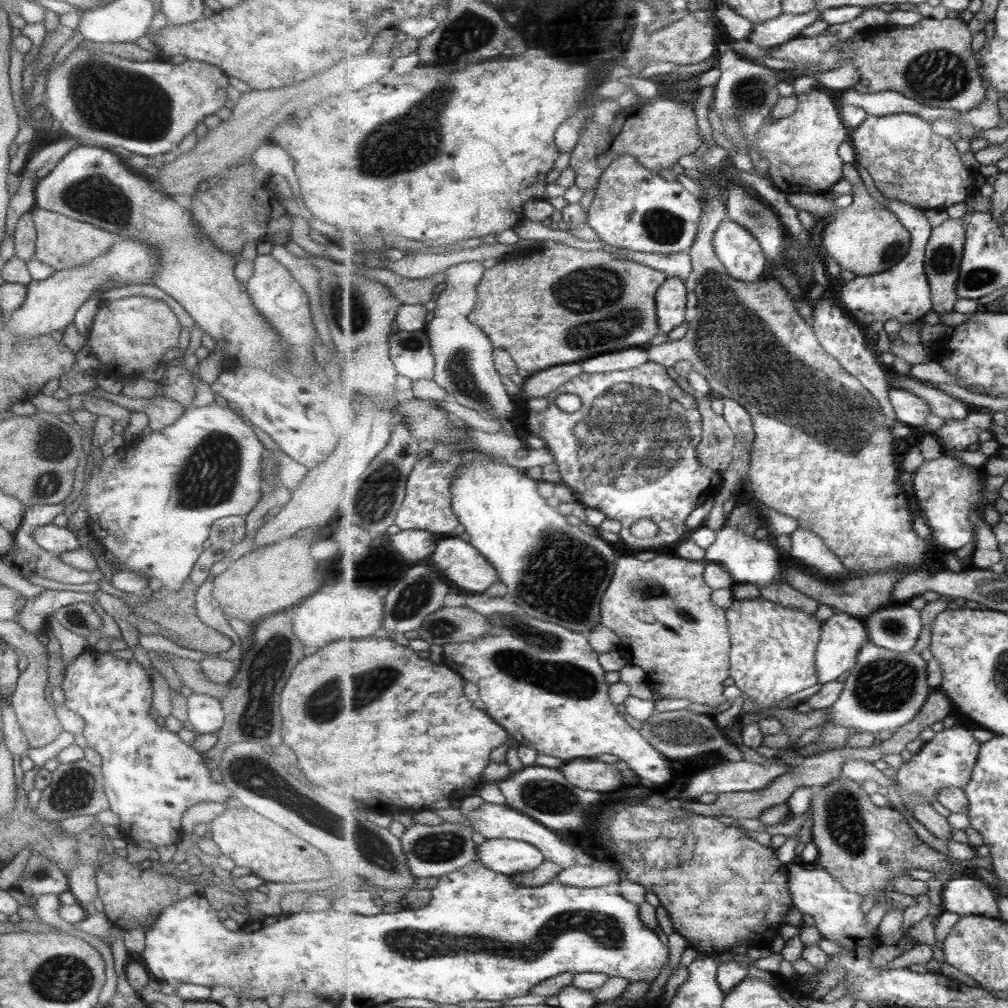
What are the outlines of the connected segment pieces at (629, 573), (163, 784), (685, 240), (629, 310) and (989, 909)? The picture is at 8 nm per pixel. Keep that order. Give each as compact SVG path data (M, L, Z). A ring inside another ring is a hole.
M666 552L661 554L657 553L657 556L652 560L647 560L647 562L643 562L643 560L637 560L637 558L631 557L620 557L616 562L617 568L615 571L615 575L609 589L605 596L603 596L602 602L602 624L603 626L607 626L609 630L613 630L617 636L621 637L621 648L619 653L628 661L628 664L633 664L633 666L639 666L644 671L643 682L651 690L653 693L657 693L663 698L667 699L685 699L689 700L689 702L693 702L701 705L708 706L719 706L723 704L725 701L725 694L723 694L723 690L725 690L725 680L731 677L731 661L730 661L730 652L733 646L733 642L731 640L730 634L730 620L727 617L727 610L723 607L719 606L718 603L715 603L712 599L712 595L714 594L714 588L709 587L706 584L706 580L704 579L704 574L706 573L706 564L704 559L701 562L696 561L687 561L683 558L678 558L674 555L674 553ZM641 611L646 614L653 615L655 618L655 622L653 624L647 624L647 622L641 622L639 618L636 618L635 612Z
M91 646L71 662L66 662L61 681L64 708L78 714L84 720L82 735L87 746L101 757L100 769L104 780L104 793L108 808L119 818L118 830L127 836L127 842L144 841L155 846L175 844L182 836L181 817L189 806L196 802L225 803L232 792L223 784L215 782L209 775L209 767L202 754L190 743L179 739L177 733L159 726L147 713L153 694L151 678L135 659L116 658L109 651L99 652Z
M623 154L602 174L587 220L597 236L613 247L659 254L682 253L695 242L703 208L703 199L695 197L683 184L649 170L637 157Z
M563 243L550 248L517 248L508 252L497 265L486 269L478 282L477 304L468 317L492 339L496 348L511 353L518 368L534 374L605 352L649 347L649 342L662 333L657 296L667 277L662 270L615 258L613 253L603 250L585 251Z
M959 877L950 879L941 890L943 910L955 912L960 916L972 914L1000 918L999 895L982 880Z

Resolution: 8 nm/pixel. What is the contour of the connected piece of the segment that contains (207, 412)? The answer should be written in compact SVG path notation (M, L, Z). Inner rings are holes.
M215 402L185 408L183 414L163 430L146 436L139 434L136 440L102 457L101 465L94 466L91 477L84 476L82 489L87 490L87 495L81 504L88 504L88 526L96 545L102 551L111 551L125 570L143 572L148 578L161 582L165 590L181 590L204 550L210 524L223 516L245 516L259 500L262 482L259 456L263 450L250 424L236 411Z

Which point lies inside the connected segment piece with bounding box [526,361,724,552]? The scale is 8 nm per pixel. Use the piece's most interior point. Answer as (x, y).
(625, 419)

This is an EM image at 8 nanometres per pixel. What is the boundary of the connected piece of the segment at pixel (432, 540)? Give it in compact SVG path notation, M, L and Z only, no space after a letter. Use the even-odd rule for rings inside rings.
M401 530L391 537L389 546L405 560L423 560L423 558L429 560L436 552L441 538L426 530Z

